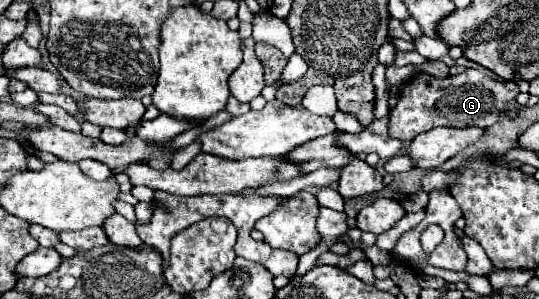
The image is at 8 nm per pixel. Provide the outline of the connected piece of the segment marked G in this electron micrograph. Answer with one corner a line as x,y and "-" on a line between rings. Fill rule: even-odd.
466,69
458,77
432,79
424,73
416,73
402,85
398,105
390,113
388,133
400,141
412,141
418,133
426,133
434,127
490,127
498,121
510,103
518,95
516,83
496,81
484,69

